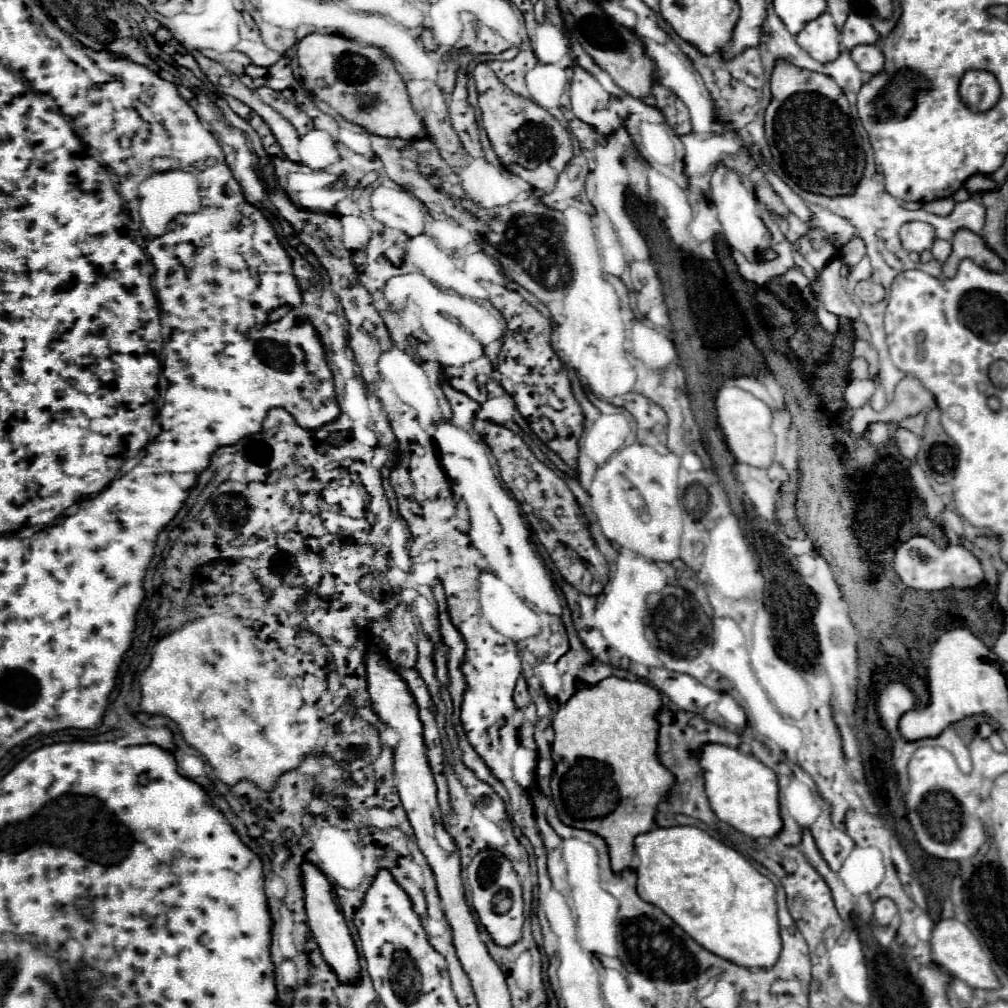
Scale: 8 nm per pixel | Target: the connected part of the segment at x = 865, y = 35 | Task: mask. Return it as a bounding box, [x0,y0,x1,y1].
[841,14,881,50]

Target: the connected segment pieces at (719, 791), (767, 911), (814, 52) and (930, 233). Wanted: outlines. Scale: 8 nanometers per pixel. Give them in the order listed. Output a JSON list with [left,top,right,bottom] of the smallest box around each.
[[699,742,783,838],[635,826,781,968],[797,12,841,62],[899,222,935,252]]

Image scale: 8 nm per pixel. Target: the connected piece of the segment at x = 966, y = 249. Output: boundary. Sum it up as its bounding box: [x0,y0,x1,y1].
[943,228,1005,278]

